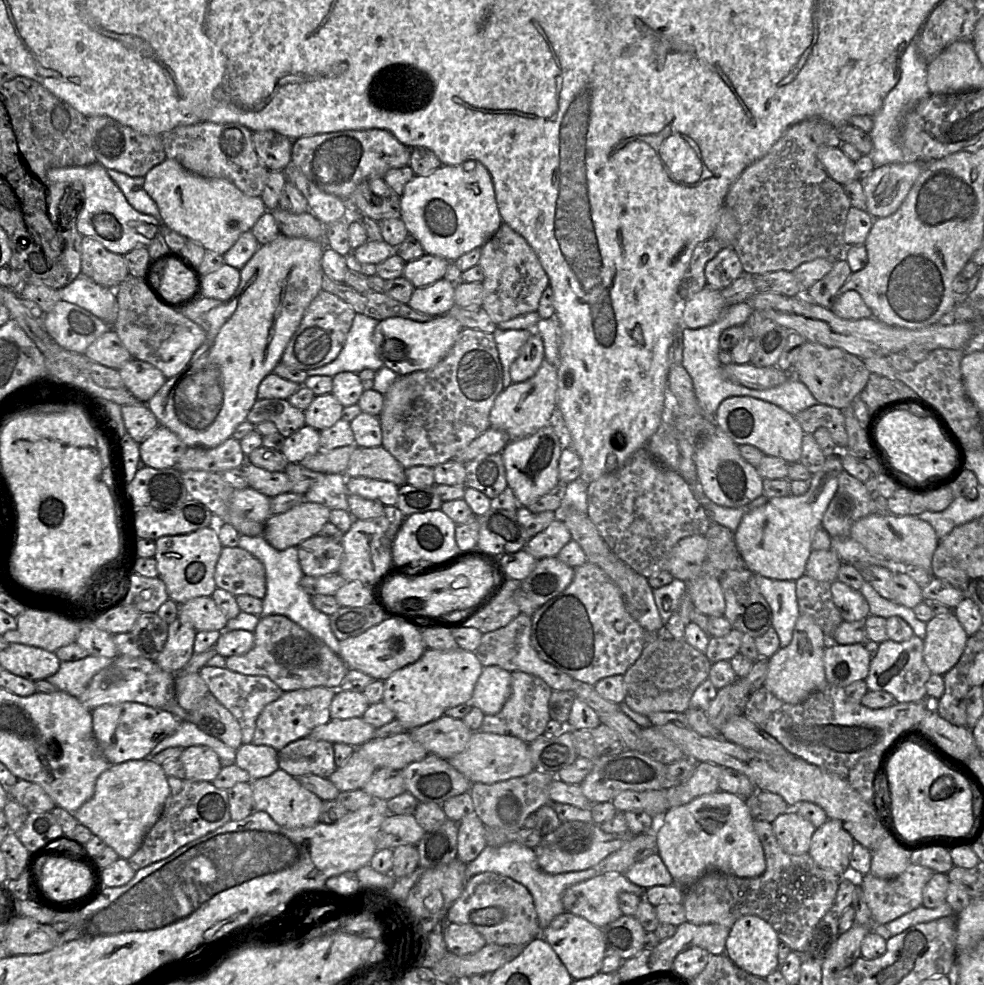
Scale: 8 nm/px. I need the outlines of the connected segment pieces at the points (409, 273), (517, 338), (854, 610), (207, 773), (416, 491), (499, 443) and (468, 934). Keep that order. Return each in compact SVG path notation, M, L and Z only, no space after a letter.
M425 253L420 258L405 264L403 275L415 288L428 286L443 279L450 261Z
M499 328L493 333L502 364L504 388L513 383L510 375L510 366L518 357L522 346L531 334L532 331L530 330L502 330Z
M840 580L831 583L833 600L843 620L865 620L870 615L869 604L861 591L855 590Z
M205 745L185 748L179 760L184 767L186 779L191 781L212 783L222 768L216 752Z
M404 484L399 487L396 507L406 516L415 513L439 510L443 501L433 486Z
M489 427L467 447L459 451L452 460L466 464L478 456L501 453L509 442L510 438L505 432Z
M448 923L444 941L449 952L459 956L475 953L487 943L483 936L469 924Z

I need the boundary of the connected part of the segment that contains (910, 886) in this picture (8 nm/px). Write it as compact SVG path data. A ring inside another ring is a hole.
M911 863L907 869L891 879L879 878L870 872L857 877L857 885L861 886L865 901L871 911L872 924L888 924L900 916L922 906L923 890L933 877L932 869Z

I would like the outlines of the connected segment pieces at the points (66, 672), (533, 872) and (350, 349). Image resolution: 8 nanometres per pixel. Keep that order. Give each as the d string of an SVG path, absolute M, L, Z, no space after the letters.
M88 656L77 661L61 661L59 670L47 680L55 685L59 691L71 696L81 696L92 678L114 659L103 656Z
M515 842L498 847L487 845L476 859L466 865L466 875L468 878L483 872L495 872L524 885L534 900L538 924L540 926L540 935L541 930L545 929L556 916L565 911L562 903L562 894L564 891L574 884L598 875L598 870L595 867L562 874L546 873L538 865L535 850Z
M356 313L345 344L331 363L306 371L309 376L334 377L341 372L355 372L363 369L378 371L384 363L377 355L373 334L379 321L361 313Z

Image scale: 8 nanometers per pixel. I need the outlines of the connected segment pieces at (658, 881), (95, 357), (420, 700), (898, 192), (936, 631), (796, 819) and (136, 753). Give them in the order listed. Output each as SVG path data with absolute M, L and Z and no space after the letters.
M658 852L632 865L624 876L645 890L653 886L670 886L674 883Z
M113 328L92 342L84 354L94 362L115 369L120 369L125 362L132 359Z
M427 648L417 661L395 671L384 681L382 702L409 731L437 720L449 708L470 702L482 669L474 652L462 648L449 651Z
M907 162L875 167L861 180L868 213L874 219L895 213L926 164Z
M954 612L927 622L924 660L931 673L944 676L950 671L964 652L968 637Z
M786 812L773 822L774 835L782 849L791 855L808 853L816 827L797 812Z
M137 702L105 704L93 709L91 713L94 735L111 765L149 757L155 746L173 734L181 723L169 711Z

